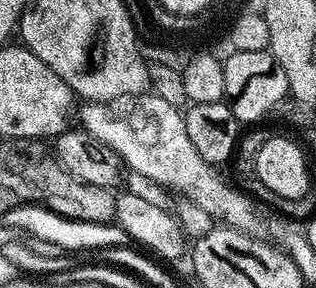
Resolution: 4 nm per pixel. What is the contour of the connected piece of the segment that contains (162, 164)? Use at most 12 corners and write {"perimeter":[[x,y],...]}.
{"perimeter":[[156,95],[86,100],[80,128],[132,172],[254,228],[250,198],[195,151]]}

